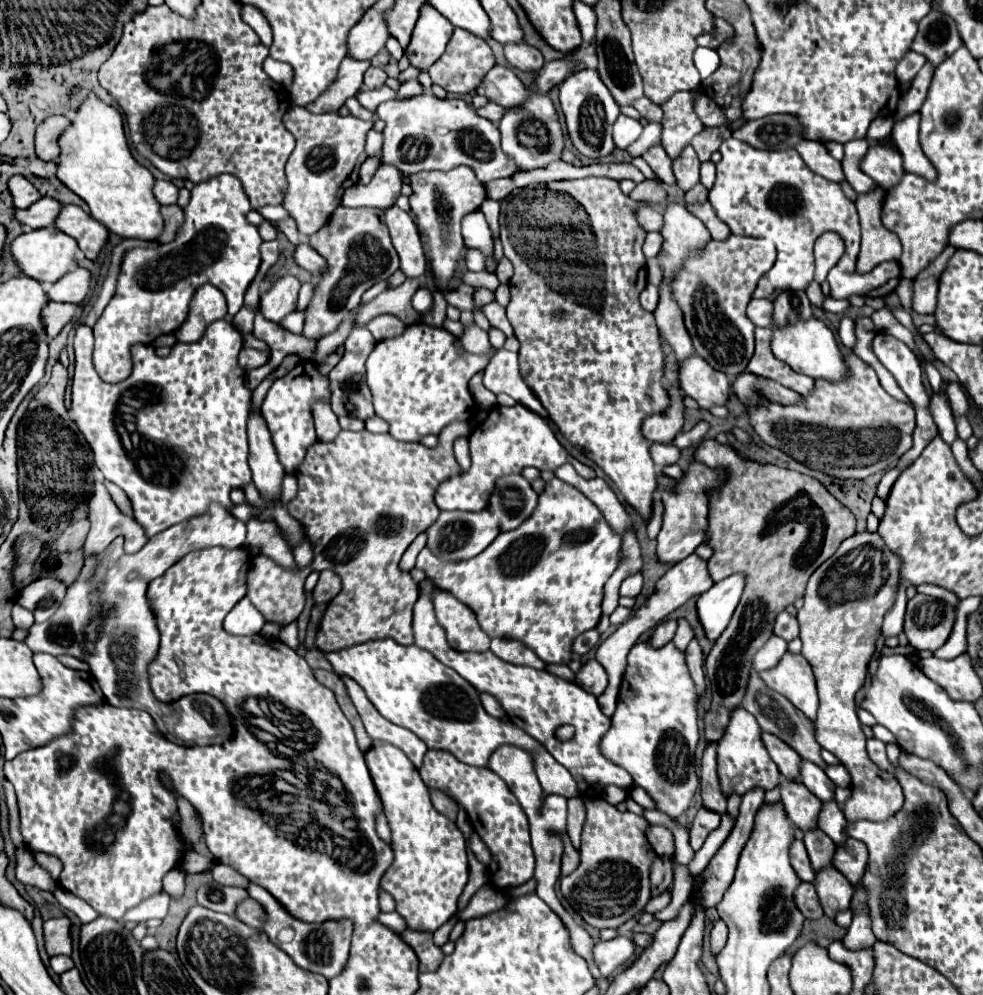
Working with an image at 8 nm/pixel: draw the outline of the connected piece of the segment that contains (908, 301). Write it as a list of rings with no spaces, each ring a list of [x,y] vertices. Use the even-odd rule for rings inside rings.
[[[904,277],[904,279],[900,281],[900,285],[896,287],[896,293],[898,293],[900,301],[902,301],[902,307],[904,307],[906,311],[912,311],[912,281]]]

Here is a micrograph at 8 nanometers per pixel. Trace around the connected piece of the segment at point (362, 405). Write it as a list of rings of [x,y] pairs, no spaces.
[[[354,327],[350,337],[344,341],[346,353],[342,355],[340,363],[330,371],[330,387],[332,387],[332,411],[340,417],[340,415],[348,415],[348,417],[356,417],[356,419],[370,419],[374,417],[374,407],[372,407],[372,393],[368,389],[366,383],[366,357],[370,355],[370,351],[374,349],[376,339],[372,337],[372,333],[368,333],[366,327]]]

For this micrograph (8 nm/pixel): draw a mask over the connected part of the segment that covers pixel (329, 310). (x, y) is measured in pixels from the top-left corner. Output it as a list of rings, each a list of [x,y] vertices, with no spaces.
[[[338,207],[332,213],[330,223],[314,233],[310,243],[328,261],[328,271],[318,279],[316,295],[306,309],[306,323],[302,331],[304,337],[316,339],[336,331],[346,313],[360,305],[362,293],[374,283],[388,279],[398,269],[398,257],[388,237],[382,209],[376,207]]]

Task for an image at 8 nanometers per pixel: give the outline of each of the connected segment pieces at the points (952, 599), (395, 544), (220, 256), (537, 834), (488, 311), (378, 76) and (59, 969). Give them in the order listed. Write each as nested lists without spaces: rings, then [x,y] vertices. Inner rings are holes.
[[[918,585],[918,593],[930,593],[930,595],[936,597],[936,599],[948,601],[954,609],[960,605],[960,599],[956,597],[956,593],[950,593],[950,591],[944,589],[944,587],[936,587],[936,585]]]
[[[468,421],[453,422],[440,433],[440,443],[434,449],[422,443],[396,441],[388,433],[374,435],[370,431],[340,431],[334,441],[316,441],[312,447],[308,447],[302,465],[296,469],[298,495],[286,505],[286,509],[306,527],[308,541],[314,547],[314,561],[310,567],[288,571],[266,555],[258,555],[254,559],[254,565],[248,573],[248,599],[264,615],[264,619],[278,621],[282,625],[297,620],[306,603],[304,579],[314,571],[332,569],[342,577],[342,591],[328,603],[316,639],[318,649],[330,653],[372,639],[388,637],[400,645],[412,645],[412,607],[418,601],[418,585],[410,573],[398,567],[398,561],[408,545],[438,519],[440,509],[434,501],[436,489],[448,477],[462,473],[452,453],[452,441],[460,436],[469,436],[472,430],[473,425]]]
[[[230,173],[216,175],[212,179],[206,179],[194,185],[190,203],[184,207],[186,219],[172,243],[166,243],[158,249],[130,249],[124,255],[116,295],[110,299],[104,313],[92,327],[94,329],[94,367],[106,383],[120,383],[132,373],[132,353],[130,353],[132,345],[138,345],[138,343],[150,345],[154,343],[156,337],[166,333],[176,333],[180,329],[180,325],[186,321],[188,307],[196,289],[202,287],[204,283],[210,283],[224,293],[230,315],[236,315],[240,311],[244,303],[244,293],[248,285],[252,283],[252,279],[256,277],[260,261],[262,261],[260,259],[262,237],[258,233],[258,227],[254,227],[246,219],[246,213],[250,209],[252,209],[250,201],[244,197],[244,189],[240,181],[236,181],[236,177],[232,177]]]
[[[502,745],[502,747],[498,747],[490,755],[488,767],[508,783],[510,791],[516,795],[518,803],[522,805],[524,813],[530,819],[530,835],[532,835],[532,847],[534,847],[534,855],[536,855],[536,873],[534,873],[534,877],[538,881],[538,887],[536,887],[538,897],[564,921],[564,925],[570,931],[574,951],[580,957],[588,959],[588,965],[592,967],[592,975],[596,979],[600,979],[600,969],[592,961],[594,939],[590,937],[590,933],[582,925],[576,923],[573,914],[568,913],[562,907],[562,903],[558,901],[555,891],[556,879],[560,877],[560,859],[562,859],[562,853],[564,853],[564,841],[562,841],[562,837],[568,833],[568,805],[566,805],[568,799],[560,797],[560,795],[544,795],[544,791],[542,791],[542,787],[538,783],[538,777],[534,773],[534,767],[532,767],[530,753],[524,751],[524,749],[520,749],[520,747],[514,747],[514,745]]]
[[[492,301],[492,303],[488,303],[488,305],[482,305],[482,307],[480,307],[480,311],[488,317],[488,321],[490,321],[490,325],[492,325],[492,327],[500,329],[500,331],[502,331],[502,333],[506,333],[508,337],[510,337],[510,335],[514,335],[514,329],[512,329],[510,321],[506,319],[506,309],[504,309],[504,307],[500,307],[496,301]]]
[[[370,67],[364,73],[364,89],[380,89],[386,83],[388,75],[382,67]]]
[[[68,955],[52,957],[52,959],[50,959],[50,965],[52,965],[52,969],[54,969],[56,973],[64,973],[64,971],[68,971],[68,969],[74,967],[74,963],[72,963],[72,959],[70,959]]]

